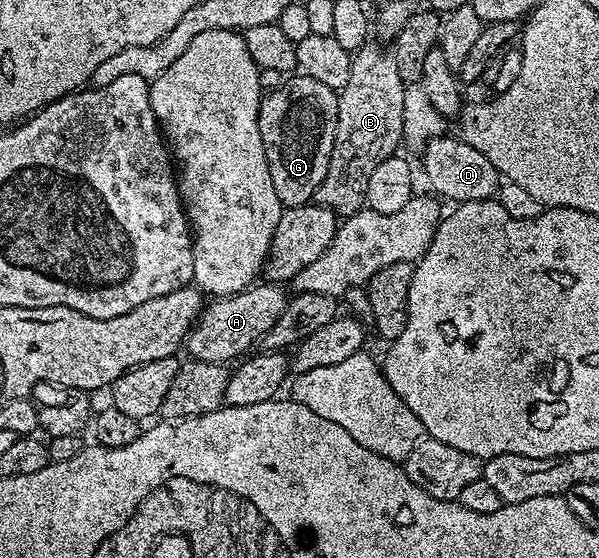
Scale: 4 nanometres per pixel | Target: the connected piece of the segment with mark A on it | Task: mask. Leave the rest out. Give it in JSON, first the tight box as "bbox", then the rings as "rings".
{"bbox":[186,282,289,366],"rings":[[[256,282],[235,296],[212,299],[195,321],[195,327],[187,333],[186,355],[192,360],[224,366],[230,365],[230,360],[238,361],[246,357],[254,349],[251,347],[262,341],[273,322],[277,322],[277,318],[281,318],[281,314],[286,310],[289,299],[287,290],[282,284]]]}

